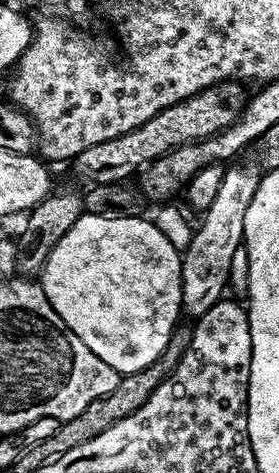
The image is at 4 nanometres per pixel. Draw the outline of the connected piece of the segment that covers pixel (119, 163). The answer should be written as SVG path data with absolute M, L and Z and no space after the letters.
M237 81L208 87L190 99L184 99L160 111L139 129L131 133L123 133L123 137L103 141L99 145L91 145L91 149L83 149L83 153L79 153L75 160L78 173L89 185L120 183L133 177L129 175L135 174L137 170L140 172L150 161L160 159L177 147L188 143L200 143L203 139L209 139L212 135L226 131L232 123L237 122L247 104L247 94L245 95L241 87L244 86Z

